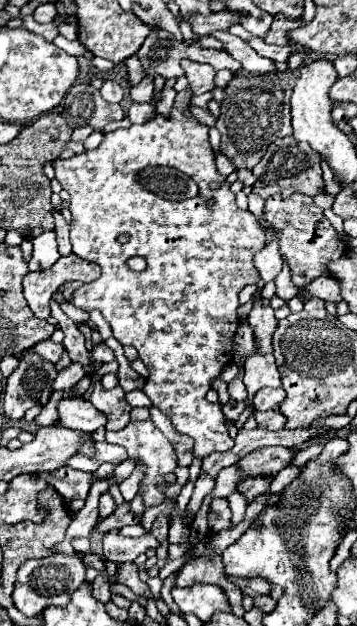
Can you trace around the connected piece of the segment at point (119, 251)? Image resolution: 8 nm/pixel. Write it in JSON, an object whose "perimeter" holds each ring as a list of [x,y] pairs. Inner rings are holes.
{"perimeter":[[[176,108],[170,118],[158,114],[154,120],[138,126],[142,128],[132,128],[134,132],[128,136],[124,136],[124,130],[104,134],[102,144],[92,152],[52,162],[58,182],[70,194],[72,252],[102,266],[100,278],[76,290],[72,304],[82,310],[100,310],[110,324],[114,338],[120,344],[130,344],[138,350],[140,360],[150,370],[144,394],[164,416],[170,418],[178,432],[188,434],[194,440],[194,458],[204,460],[206,454],[226,452],[234,446],[234,440],[224,426],[220,404],[210,404],[204,396],[210,390],[210,380],[220,376],[222,368],[232,362],[232,336],[238,328],[238,292],[260,278],[252,258],[266,246],[266,232],[256,216],[236,206],[236,196],[230,192],[226,176],[218,174],[214,150],[208,142],[208,126],[202,126],[190,112],[180,114]],[[148,166],[170,166],[194,178],[200,188],[198,196],[186,202],[172,202],[148,192],[138,180],[138,174]],[[210,182],[222,186],[210,190]],[[120,234],[128,234],[130,240],[120,244]],[[132,256],[144,256],[148,270],[130,270],[126,262]]]}

